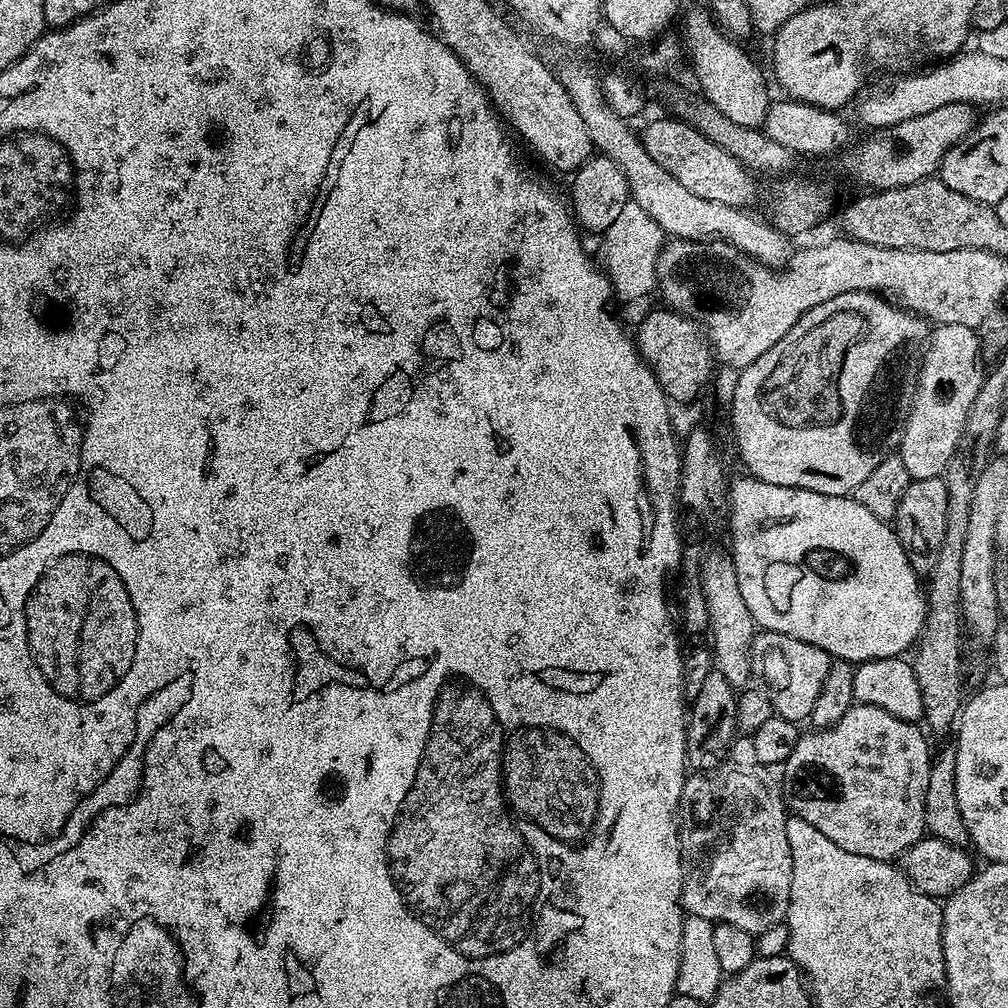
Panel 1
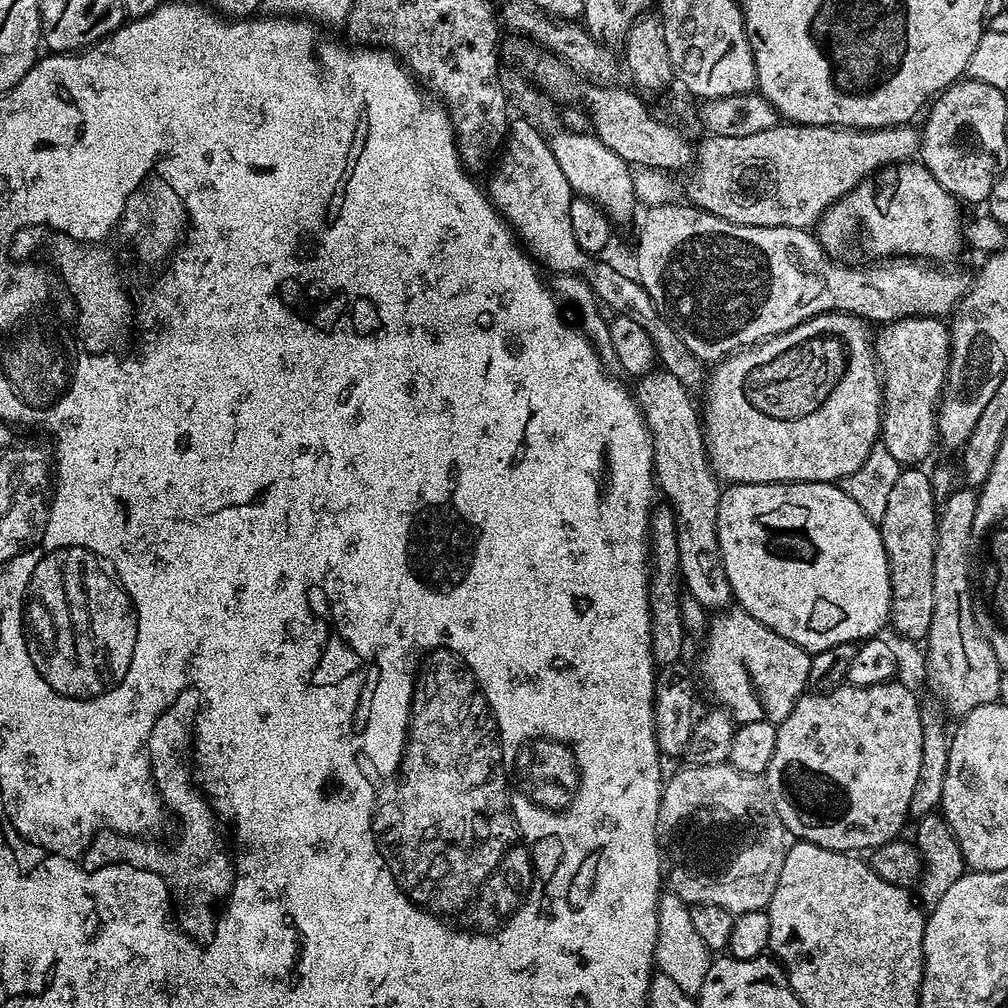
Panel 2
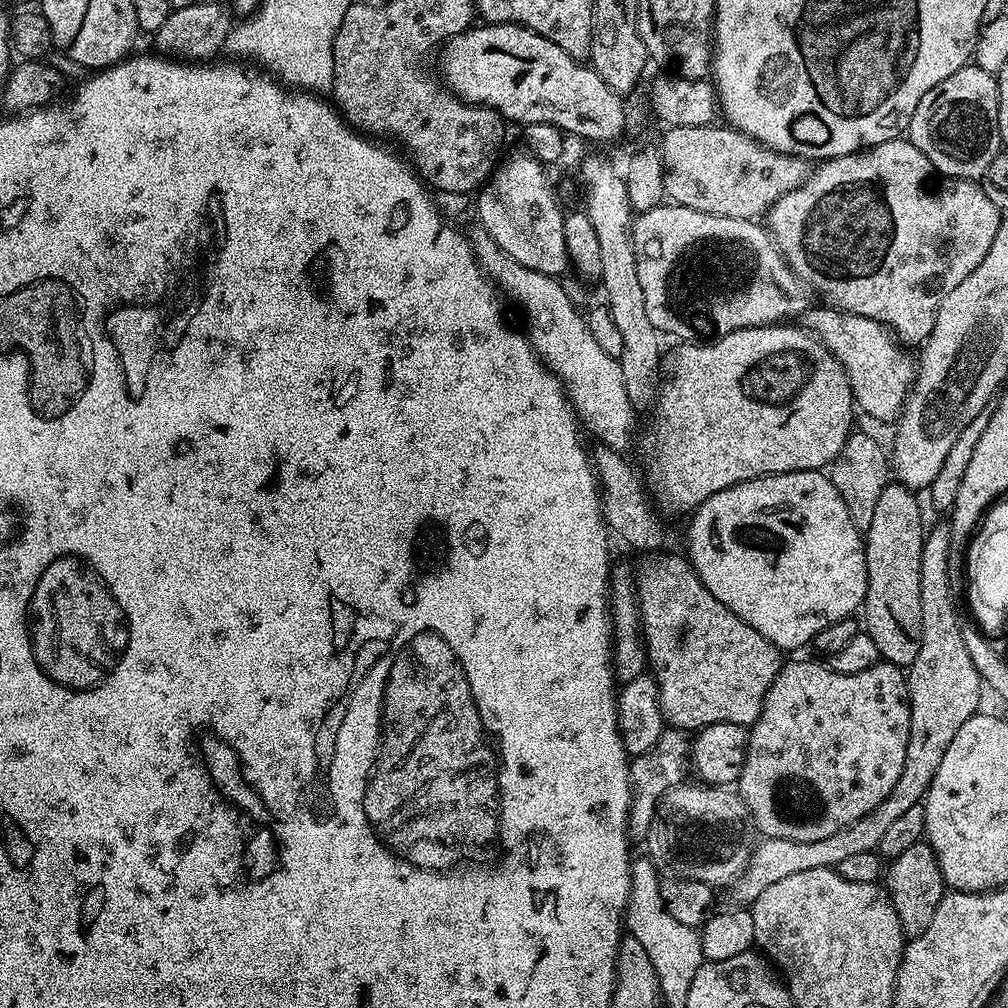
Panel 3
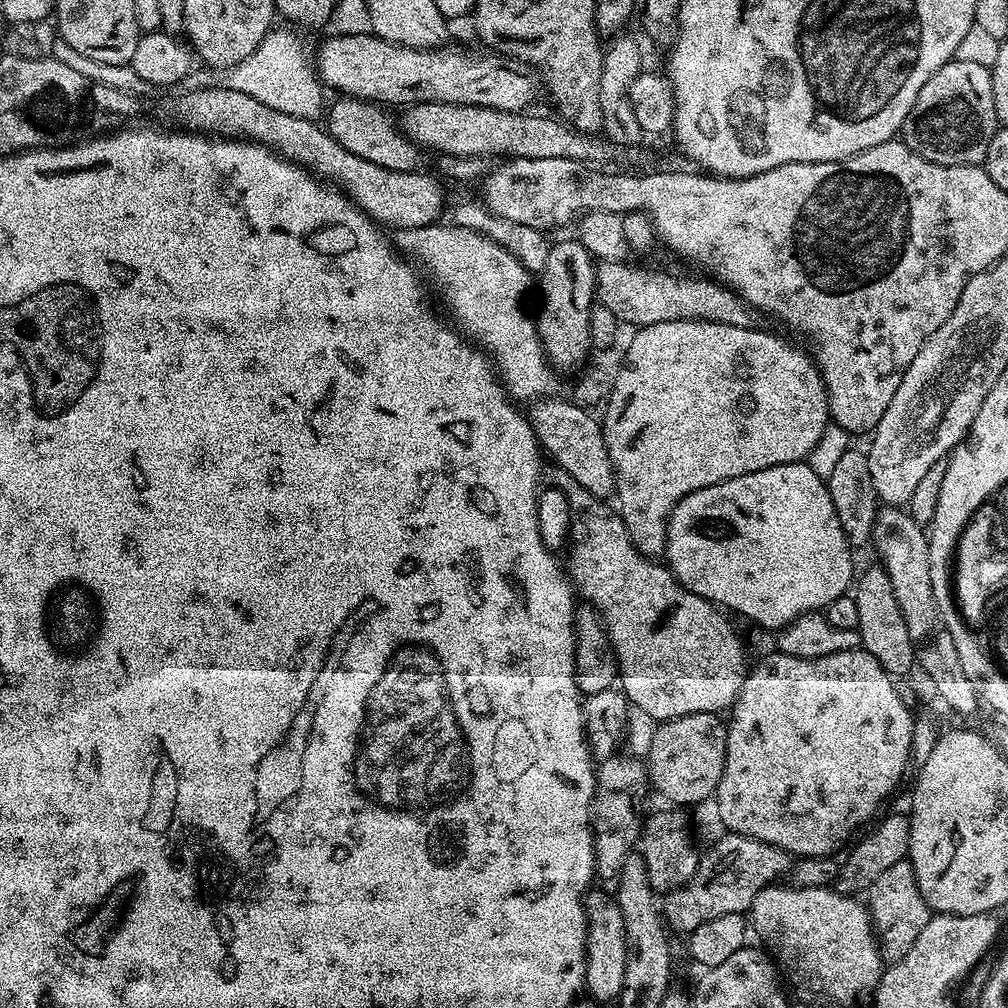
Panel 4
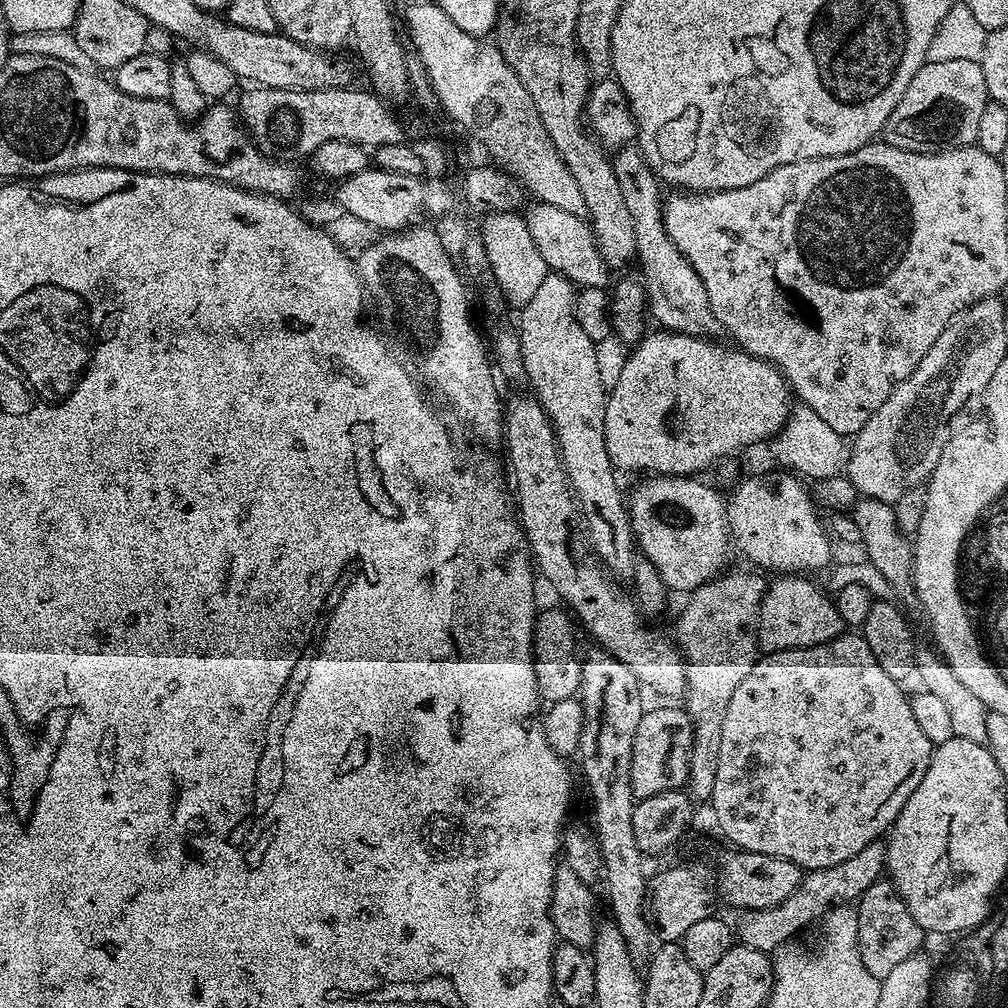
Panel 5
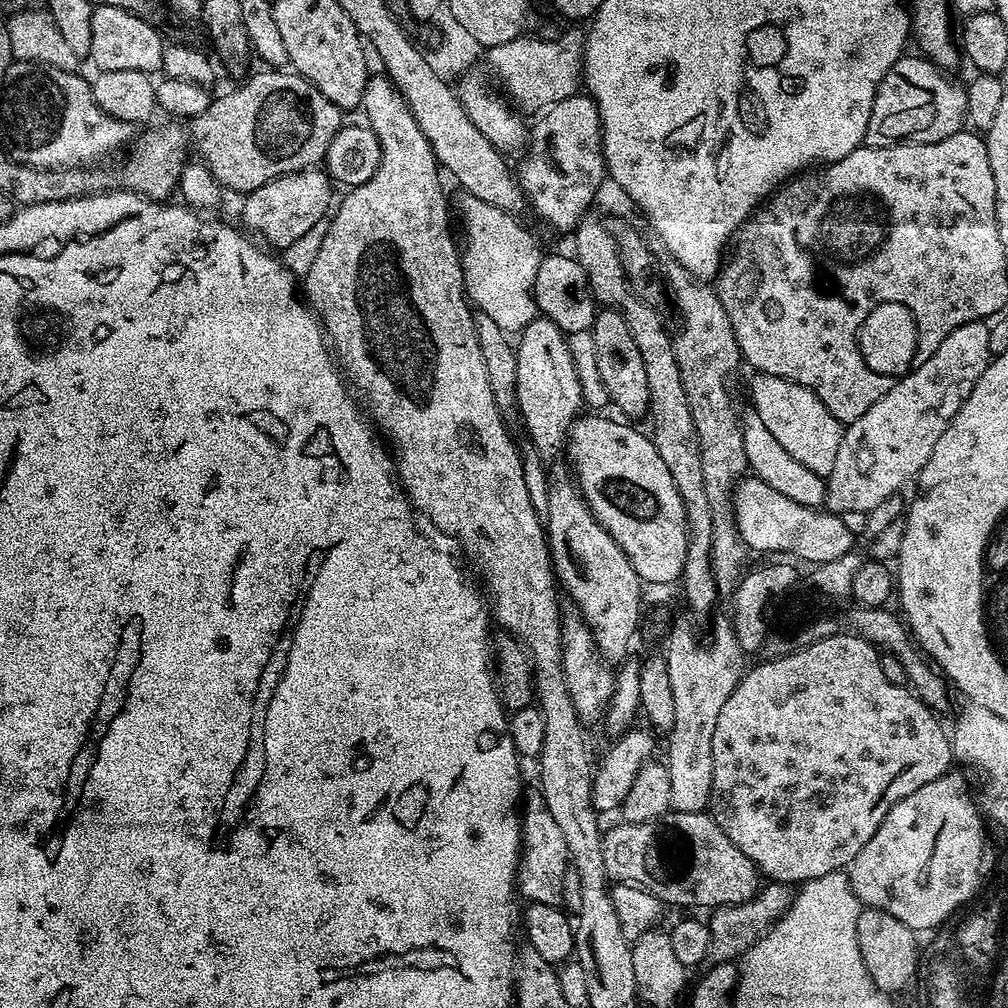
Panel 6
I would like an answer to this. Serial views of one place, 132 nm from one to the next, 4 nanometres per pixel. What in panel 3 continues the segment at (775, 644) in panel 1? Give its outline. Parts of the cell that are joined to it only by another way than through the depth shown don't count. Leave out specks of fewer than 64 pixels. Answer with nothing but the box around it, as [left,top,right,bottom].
[635,555,782,730]

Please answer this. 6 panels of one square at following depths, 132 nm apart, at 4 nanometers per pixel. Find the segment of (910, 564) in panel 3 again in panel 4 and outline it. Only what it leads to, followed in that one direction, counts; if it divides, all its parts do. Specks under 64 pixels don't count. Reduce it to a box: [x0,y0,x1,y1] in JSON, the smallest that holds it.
[854,566,916,678]

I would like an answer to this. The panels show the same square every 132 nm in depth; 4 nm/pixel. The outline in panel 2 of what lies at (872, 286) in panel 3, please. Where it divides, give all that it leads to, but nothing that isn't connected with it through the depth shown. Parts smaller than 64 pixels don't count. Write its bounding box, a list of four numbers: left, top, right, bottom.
[814,163,966,266]

